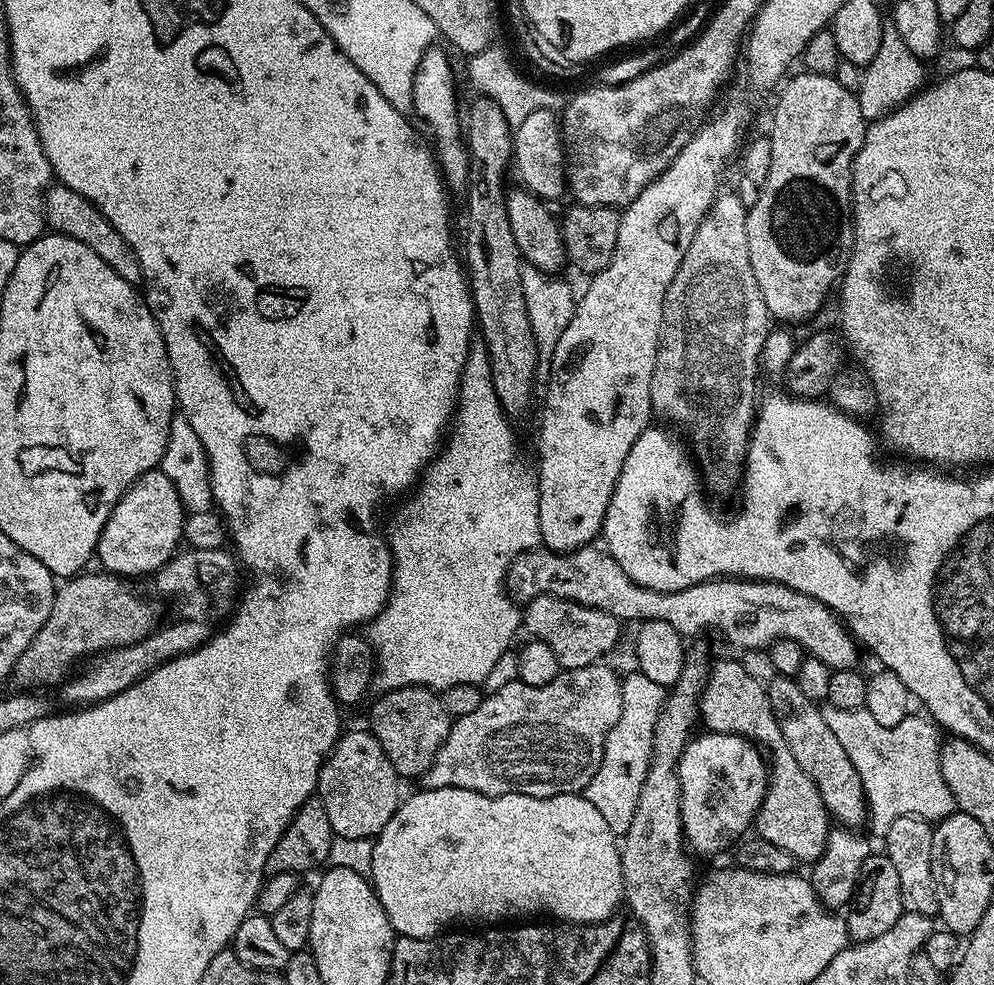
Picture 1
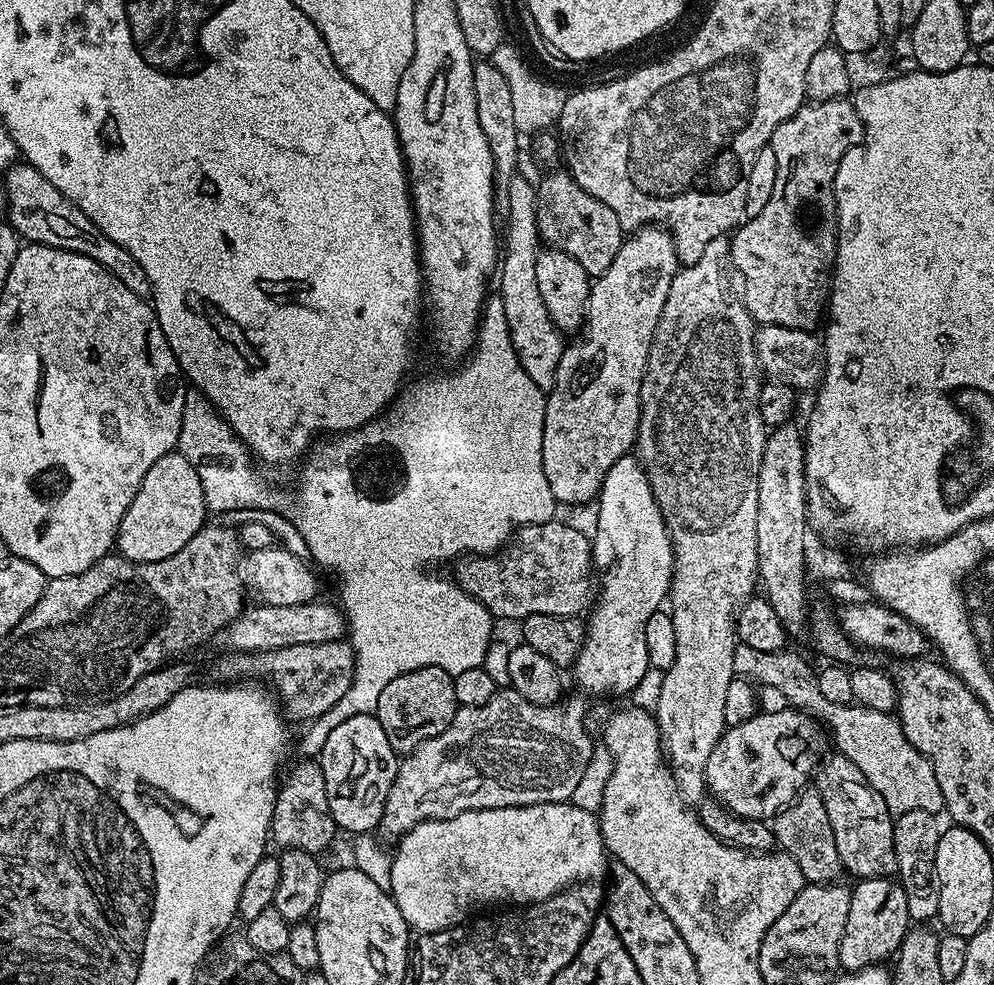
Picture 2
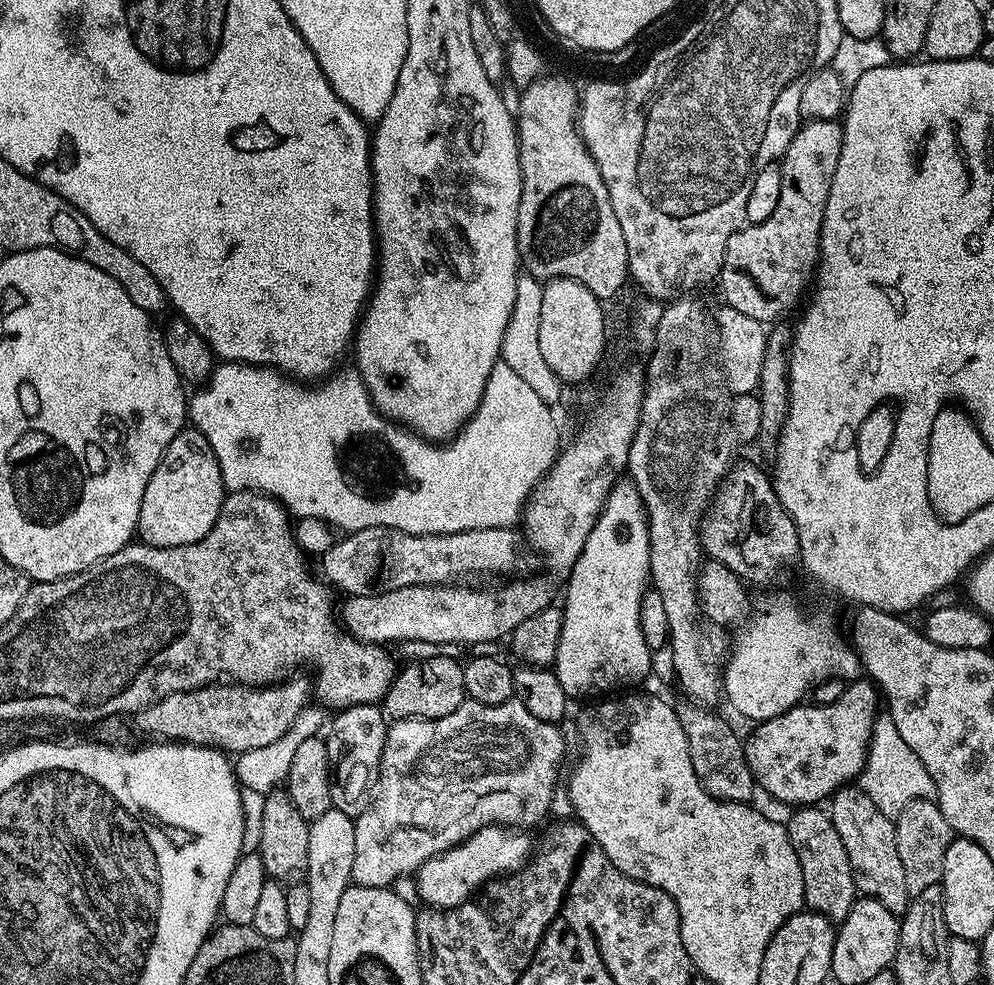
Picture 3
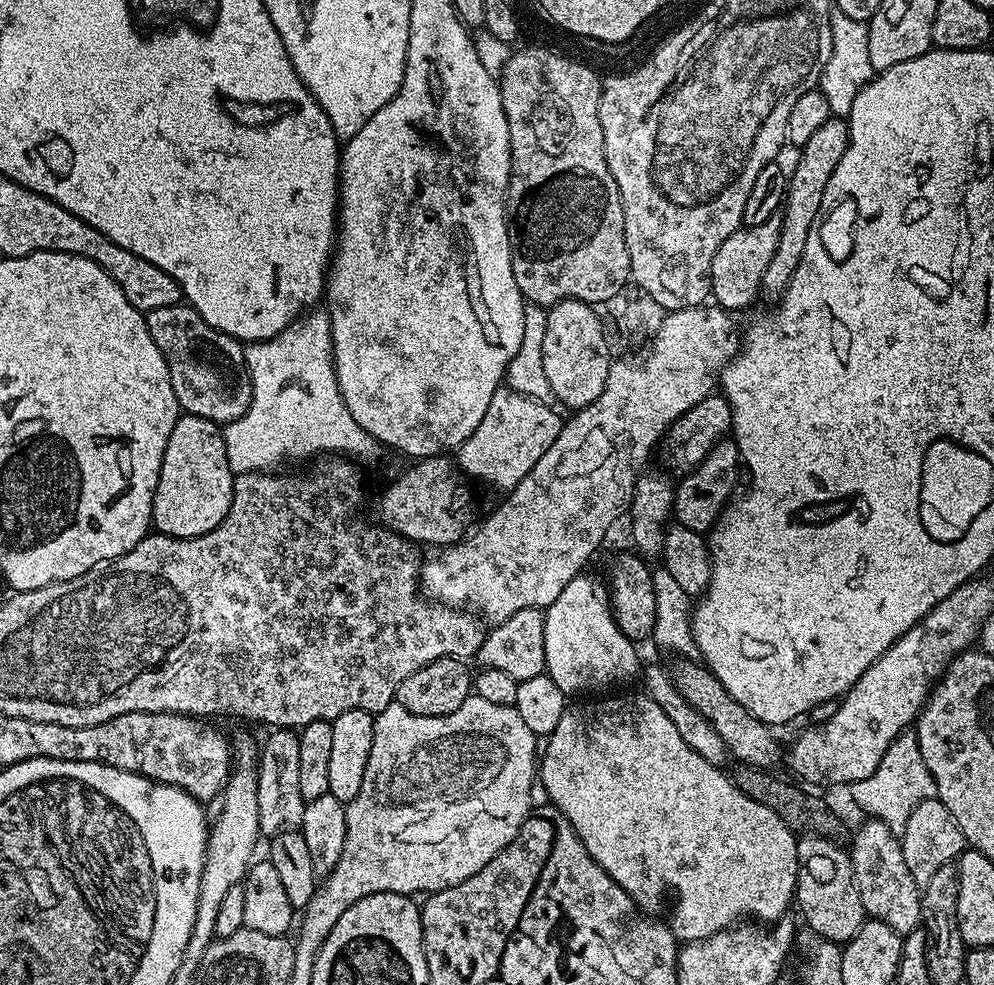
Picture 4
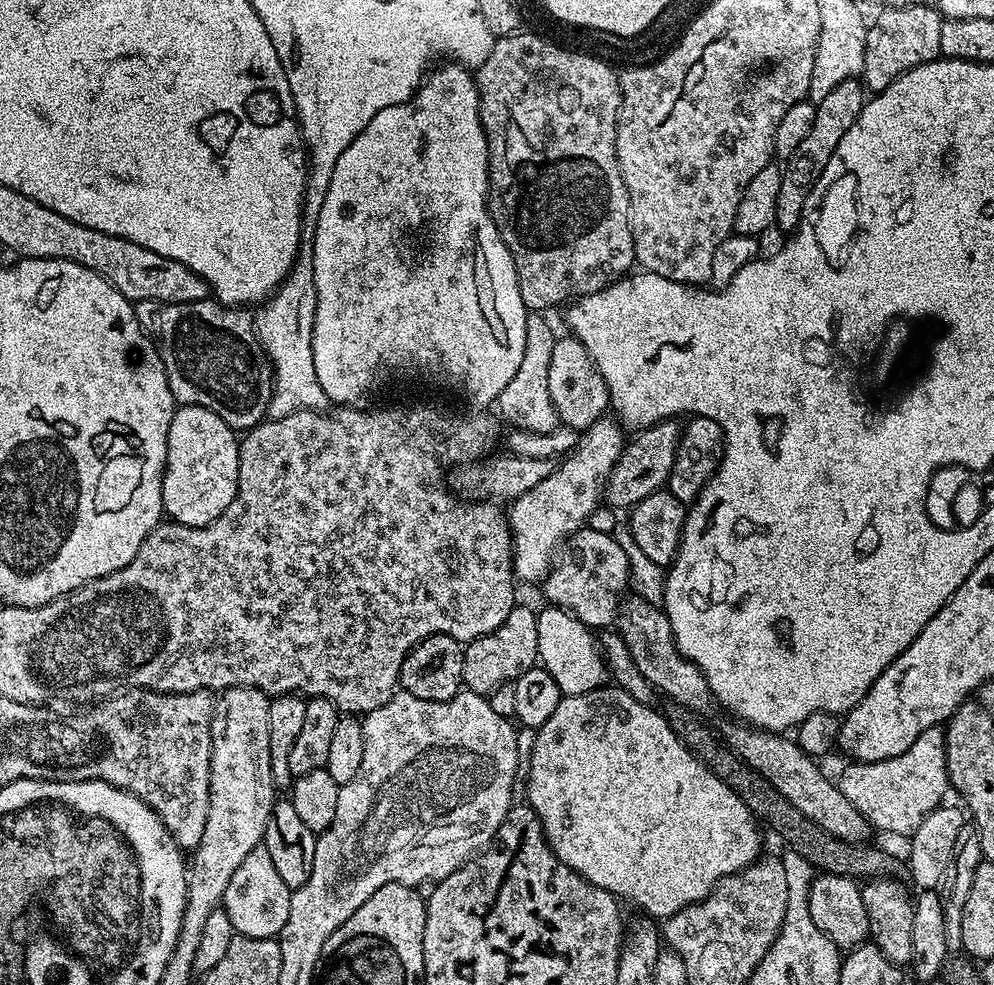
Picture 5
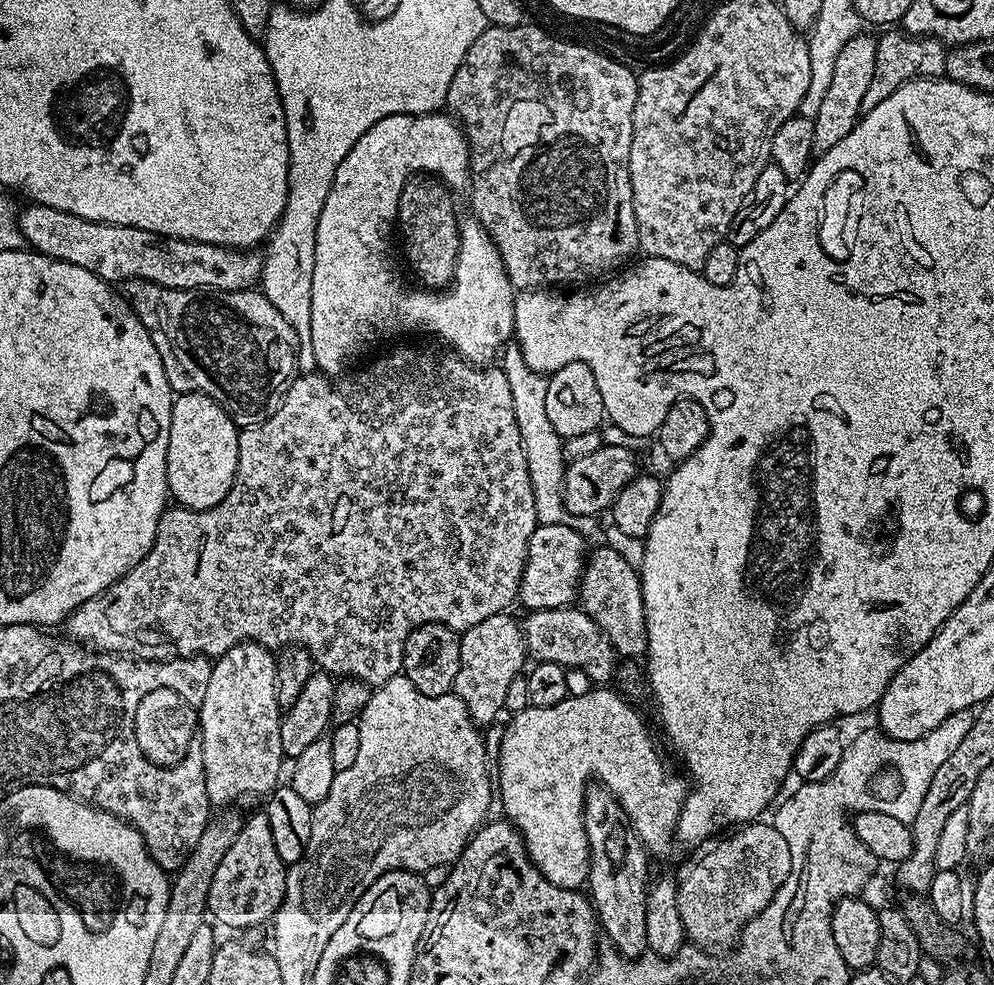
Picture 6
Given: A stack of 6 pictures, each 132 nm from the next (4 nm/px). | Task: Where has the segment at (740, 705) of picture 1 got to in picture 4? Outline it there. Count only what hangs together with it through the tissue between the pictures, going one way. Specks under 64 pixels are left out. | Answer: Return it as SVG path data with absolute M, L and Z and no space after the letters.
M800 836L796 841L796 894L794 897L795 907L800 907L804 920L811 931L817 932L824 940L832 940L841 946L847 944L854 934L865 922L862 898L858 898L858 890L852 873L852 857L847 851L840 849L841 845L834 840L827 840L821 836Z

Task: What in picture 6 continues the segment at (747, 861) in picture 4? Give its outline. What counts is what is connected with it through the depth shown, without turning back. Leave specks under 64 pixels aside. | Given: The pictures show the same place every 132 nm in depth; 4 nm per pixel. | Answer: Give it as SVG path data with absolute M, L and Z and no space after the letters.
M593 686L586 694L565 695L554 706L529 706L515 713L500 736L498 804L504 807L503 815L508 823L520 832L536 869L554 882L554 886L580 890L587 885L590 858L584 829L584 789L591 780L603 784L619 800L628 815L628 823L653 857L666 855L674 845L674 833L690 784L660 761L643 718L632 708L635 707L611 687Z

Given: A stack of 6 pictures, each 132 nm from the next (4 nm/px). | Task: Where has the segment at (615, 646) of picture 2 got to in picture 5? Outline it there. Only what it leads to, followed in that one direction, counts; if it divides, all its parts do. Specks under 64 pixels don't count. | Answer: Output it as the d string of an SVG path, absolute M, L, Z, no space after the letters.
M544 606L539 609L538 622L538 660L542 667L558 682L558 690L565 696L586 694L598 690L609 683L610 673L604 654L593 629L587 628L581 620L563 612L561 608Z

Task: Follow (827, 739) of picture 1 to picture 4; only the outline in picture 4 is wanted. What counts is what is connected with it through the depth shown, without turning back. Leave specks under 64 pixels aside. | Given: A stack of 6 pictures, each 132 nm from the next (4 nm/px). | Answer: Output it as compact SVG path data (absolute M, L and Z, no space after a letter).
M880 818L865 819L865 824L852 836L852 873L862 898L865 917L884 922L890 930L901 934L917 931L920 922L921 885L914 882L910 870L906 867L906 858L902 858L897 833L891 832L889 825Z

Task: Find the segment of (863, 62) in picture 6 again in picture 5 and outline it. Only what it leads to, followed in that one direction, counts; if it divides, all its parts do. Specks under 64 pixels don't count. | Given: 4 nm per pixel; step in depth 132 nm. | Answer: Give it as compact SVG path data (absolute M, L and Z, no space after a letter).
M853 78L846 82L838 82L826 98L816 105L814 114L814 126L810 126L810 134L794 150L794 154L783 165L780 177L782 186L778 186L778 210L776 211L777 229L781 228L784 234L795 232L796 227L800 225L800 215L806 206L806 198L810 195L810 190L821 183L826 162L830 162L830 154L838 150L838 142L842 142L846 130L854 126L858 114L863 110L866 103L866 89L859 79Z

